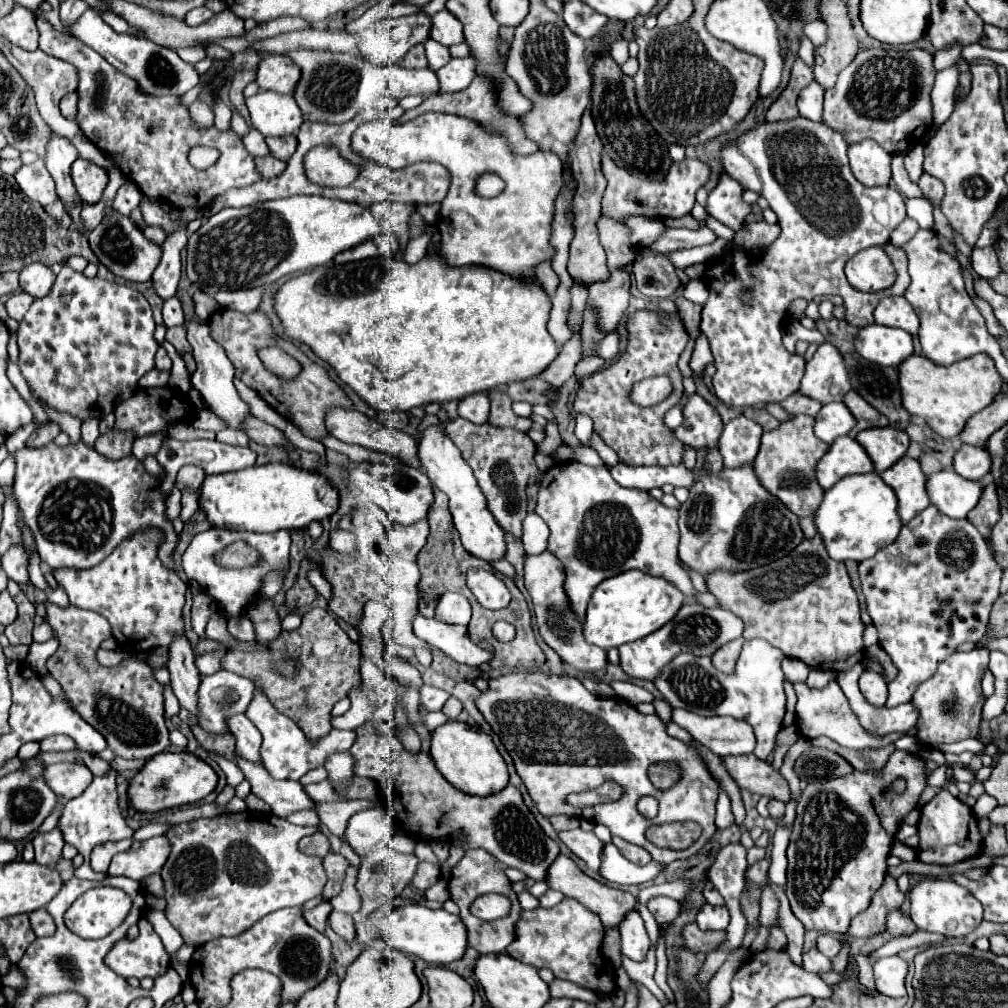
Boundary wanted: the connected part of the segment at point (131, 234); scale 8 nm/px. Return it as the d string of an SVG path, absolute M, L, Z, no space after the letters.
M112 208L106 210L104 220L88 234L90 240L90 248L94 250L94 254L98 256L98 260L116 276L130 280L130 282L146 282L152 278L152 272L156 270L160 258L162 258L162 246L148 242L148 238L144 238L142 230L136 228L128 216L122 216L118 212L114 212Z

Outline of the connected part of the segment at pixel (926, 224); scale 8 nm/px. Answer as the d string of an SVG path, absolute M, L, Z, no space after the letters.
M908 198L906 212L920 224L920 228L932 228L932 204L926 198Z

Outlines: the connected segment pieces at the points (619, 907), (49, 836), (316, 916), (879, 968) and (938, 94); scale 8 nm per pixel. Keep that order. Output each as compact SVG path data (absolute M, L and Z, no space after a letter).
M560 854L552 866L548 868L548 874L546 874L546 884L552 888L552 890L558 890L562 892L564 896L572 896L574 900L580 900L586 908L590 908L592 912L596 912L604 926L618 926L620 920L624 920L624 914L628 914L628 910L632 910L636 906L636 898L630 894L630 892L624 892L624 890L616 890L616 888L610 888L606 884L600 884L598 880L586 876L576 864L574 860L570 860L568 856Z
M52 830L52 832L46 832L46 834L36 834L34 840L34 850L36 850L36 864L40 866L48 866L48 868L54 868L56 862L60 860L60 854L62 854L62 846L64 846L64 840L60 838L60 830Z
M322 902L322 904L318 904L316 908L306 910L306 912L304 912L304 920L306 920L314 930L318 930L318 932L324 934L324 930L326 930L326 920L328 920L328 914L330 914L330 912L332 912L332 906L330 906L328 902Z
M900 956L880 958L874 964L876 990L892 998L906 996L906 986L904 986L906 974L908 974L908 964Z
M948 68L936 74L936 82L932 88L932 108L934 108L934 122L932 126L944 124L944 120L954 110L954 90L958 84L958 68Z

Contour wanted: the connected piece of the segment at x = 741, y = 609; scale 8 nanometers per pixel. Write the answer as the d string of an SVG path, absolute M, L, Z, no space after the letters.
M822 536L804 540L788 556L770 562L766 566L758 566L744 572L712 570L706 574L706 586L718 598L722 608L742 618L746 640L764 638L774 648L780 648L788 658L798 658L806 662L810 668L832 670L832 672L844 672L854 664L858 664L864 656L864 642L862 642L864 624L860 620L856 592L850 586L844 562L836 562L828 556Z

